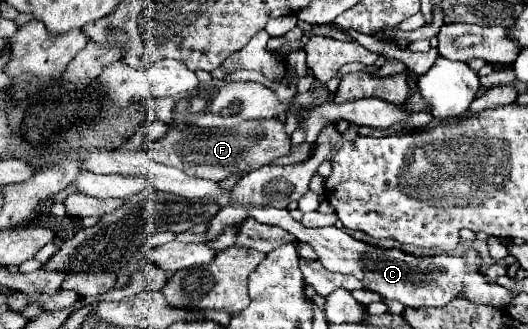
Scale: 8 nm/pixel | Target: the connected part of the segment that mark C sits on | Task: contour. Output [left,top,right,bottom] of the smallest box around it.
[248,206,512,308]

